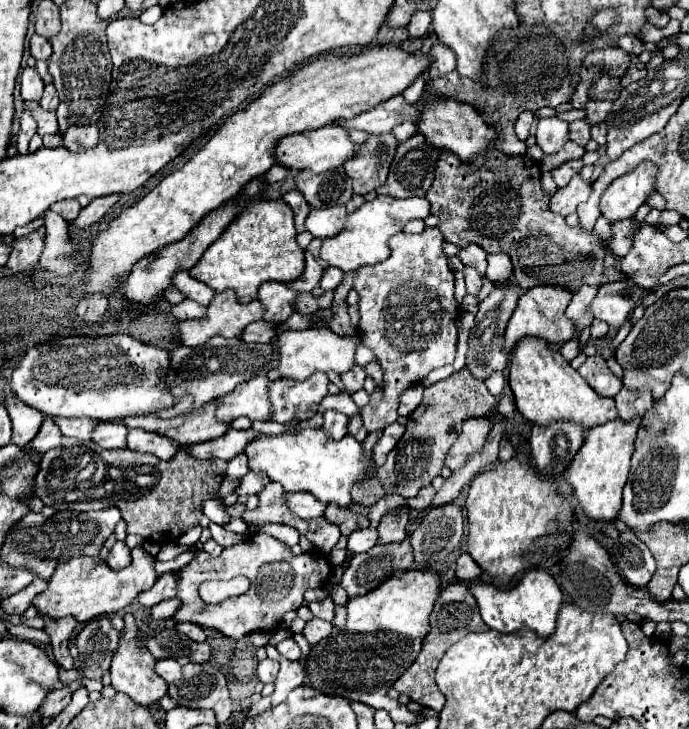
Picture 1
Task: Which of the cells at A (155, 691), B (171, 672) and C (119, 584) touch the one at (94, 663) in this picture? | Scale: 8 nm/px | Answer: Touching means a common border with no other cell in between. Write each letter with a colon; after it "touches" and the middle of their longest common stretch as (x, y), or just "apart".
A: touches (115, 652)
B: apart
C: touches (98, 616)

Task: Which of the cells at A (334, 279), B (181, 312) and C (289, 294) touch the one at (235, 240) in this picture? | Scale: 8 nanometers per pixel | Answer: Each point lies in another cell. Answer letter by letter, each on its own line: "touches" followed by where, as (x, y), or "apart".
A: apart
B: apart
C: touches (268, 281)

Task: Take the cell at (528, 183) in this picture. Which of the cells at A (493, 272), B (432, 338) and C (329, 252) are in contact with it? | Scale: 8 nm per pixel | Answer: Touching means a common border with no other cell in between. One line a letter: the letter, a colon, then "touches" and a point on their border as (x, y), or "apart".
A: touches (509, 257)
B: touches (440, 232)
C: touches (429, 204)

